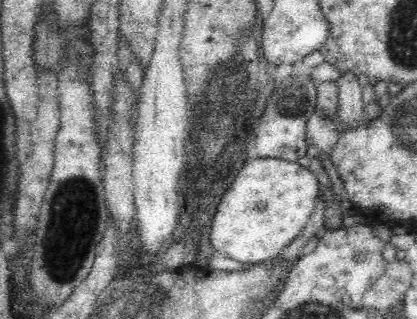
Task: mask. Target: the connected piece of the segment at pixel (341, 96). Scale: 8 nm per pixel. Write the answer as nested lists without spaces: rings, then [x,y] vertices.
[[[345,71],[335,80],[338,86],[338,122],[342,122],[342,127],[353,128],[363,117],[365,104],[362,102],[362,87],[358,76],[352,72]]]

